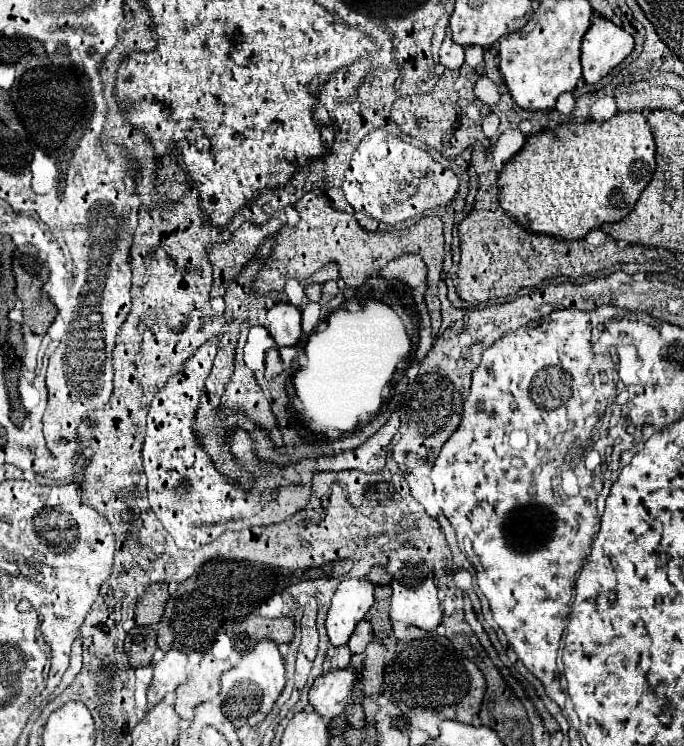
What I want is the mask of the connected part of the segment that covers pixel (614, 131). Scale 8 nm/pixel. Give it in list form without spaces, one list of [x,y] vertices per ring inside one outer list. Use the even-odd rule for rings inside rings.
[[[617,113],[607,121],[555,121],[549,119],[545,129],[525,137],[523,149],[505,163],[497,187],[503,211],[521,221],[521,225],[539,235],[553,235],[568,240],[583,239],[591,229],[603,223],[615,223],[627,217],[639,195],[649,185],[655,171],[655,141],[643,113]]]

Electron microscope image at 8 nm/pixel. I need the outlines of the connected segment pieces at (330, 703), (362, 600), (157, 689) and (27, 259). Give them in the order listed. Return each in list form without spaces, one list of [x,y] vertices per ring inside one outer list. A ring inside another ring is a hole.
[[[333,669],[315,679],[309,691],[309,703],[321,717],[333,719],[345,711],[355,681],[357,675],[353,669]]]
[[[343,579],[333,595],[329,613],[327,613],[327,633],[335,647],[345,645],[355,629],[355,625],[365,617],[365,613],[375,603],[373,597],[375,585],[363,579]]]
[[[171,649],[165,653],[163,661],[153,663],[153,669],[153,683],[147,693],[149,705],[157,705],[159,701],[163,701],[167,693],[175,691],[187,679],[187,655]]]
[[[17,245],[13,255],[13,273],[17,279],[17,297],[23,303],[25,323],[35,333],[47,333],[49,325],[57,317],[57,307],[51,303],[43,285],[49,281],[47,265],[43,265],[43,257],[31,245]]]

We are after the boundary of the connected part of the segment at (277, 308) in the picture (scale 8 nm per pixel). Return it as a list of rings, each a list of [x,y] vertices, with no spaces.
[[[275,303],[267,311],[265,319],[265,329],[273,337],[273,341],[283,347],[283,345],[297,345],[301,339],[301,313],[297,307],[289,303]]]

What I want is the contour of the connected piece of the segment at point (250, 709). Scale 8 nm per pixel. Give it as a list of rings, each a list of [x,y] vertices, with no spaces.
[[[259,641],[253,651],[243,655],[243,659],[221,677],[223,711],[235,727],[259,725],[267,713],[273,709],[277,697],[285,687],[285,663],[273,641]]]

